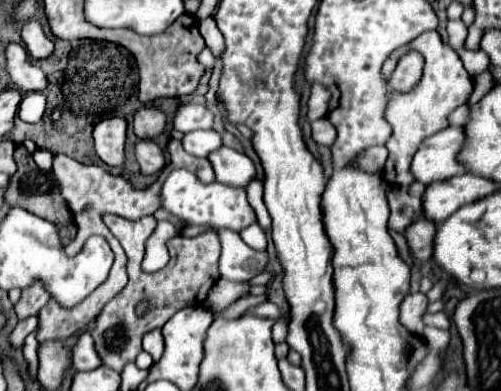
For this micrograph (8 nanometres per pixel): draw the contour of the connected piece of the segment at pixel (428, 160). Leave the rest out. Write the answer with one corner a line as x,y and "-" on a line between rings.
445,128
435,136
423,140
419,152
413,158
413,176
423,184
447,180
465,174
465,166
457,160
457,154
465,146
463,128

